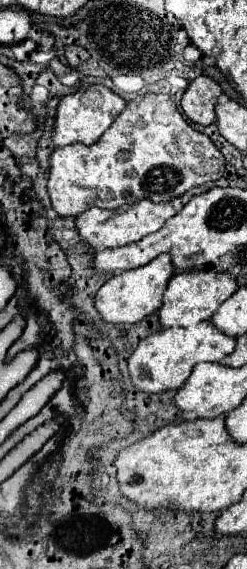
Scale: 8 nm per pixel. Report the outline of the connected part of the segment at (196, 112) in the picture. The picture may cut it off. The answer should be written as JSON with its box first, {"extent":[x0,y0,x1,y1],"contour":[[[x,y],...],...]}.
{"extent":[182,75,222,125],"contour":[[[206,75],[196,77],[190,81],[184,97],[182,97],[182,111],[184,115],[198,125],[210,125],[214,123],[214,105],[220,97],[222,89],[216,81],[212,81]]]}

